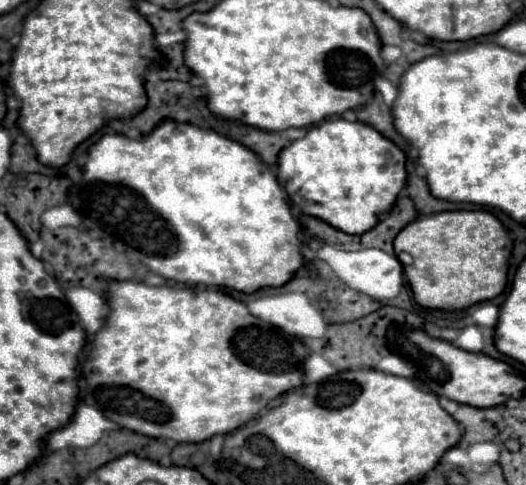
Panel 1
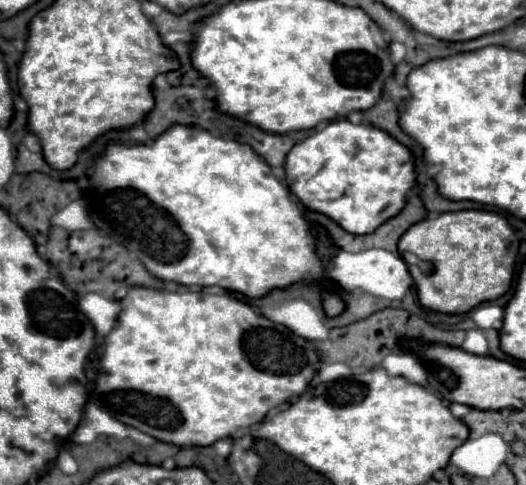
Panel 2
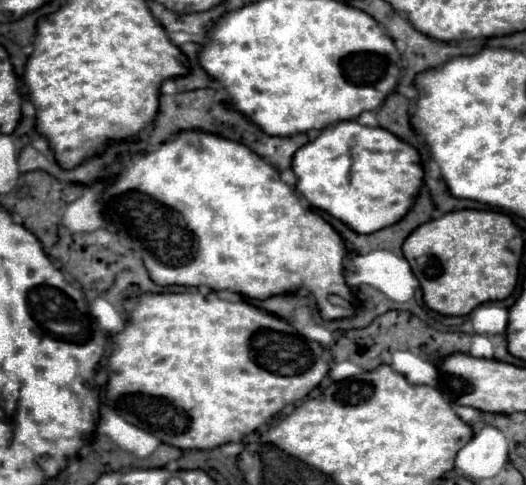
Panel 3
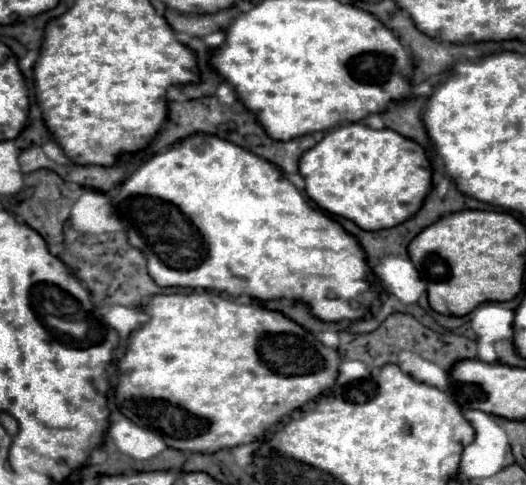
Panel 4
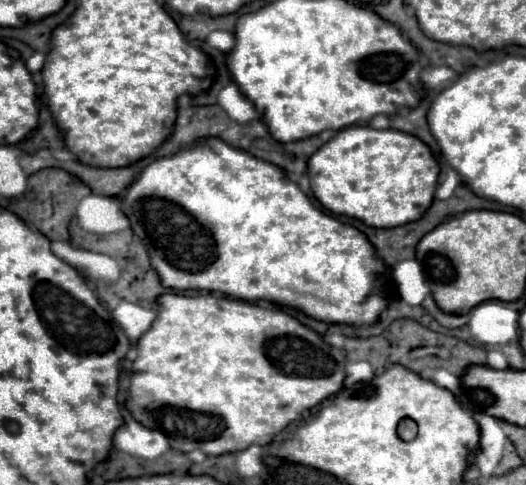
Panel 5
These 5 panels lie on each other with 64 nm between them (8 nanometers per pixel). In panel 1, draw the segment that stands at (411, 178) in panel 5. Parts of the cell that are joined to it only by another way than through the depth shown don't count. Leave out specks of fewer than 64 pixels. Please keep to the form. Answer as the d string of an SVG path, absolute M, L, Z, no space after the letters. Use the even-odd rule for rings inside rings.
M334 118L308 128L304 138L294 140L280 150L278 182L286 190L290 202L294 202L304 214L320 216L320 220L328 220L328 224L346 234L364 234L376 226L380 214L392 210L398 192L406 186L404 162L404 152L372 126L364 122Z

